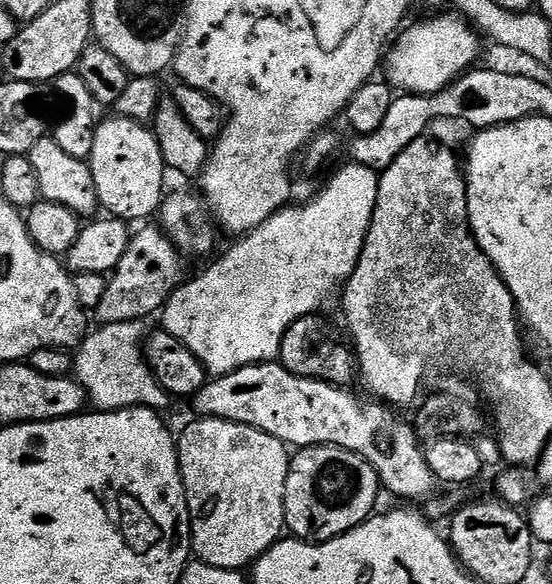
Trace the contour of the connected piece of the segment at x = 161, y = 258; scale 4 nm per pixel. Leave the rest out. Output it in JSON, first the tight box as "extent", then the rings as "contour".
{"extent":[96,226,183,324],"contour":[[[161,226],[146,227],[142,232],[131,234],[130,244],[120,257],[120,265],[109,276],[106,292],[96,308],[99,324],[149,320],[149,315],[157,316],[166,306],[166,300],[179,290],[183,282],[183,256]]]}

